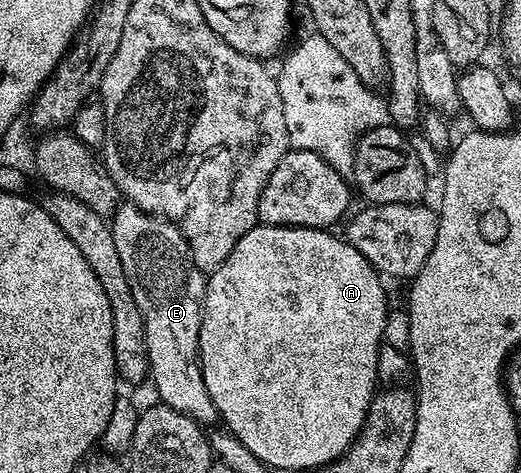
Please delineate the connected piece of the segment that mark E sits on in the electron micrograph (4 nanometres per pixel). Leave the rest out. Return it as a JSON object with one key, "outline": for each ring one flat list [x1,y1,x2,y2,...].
{"outline":[[122,204,112,215,110,231,116,240,124,276,128,276,128,288,132,288,132,297,136,299,136,308,140,308,140,316,144,316,150,361,148,378,151,383,154,381,154,386,162,397,159,398,161,405,171,406,176,412,188,415,193,422,199,424,217,423,218,409,216,404,212,404,212,396,208,396,208,388,204,388,202,361,198,359,198,337,202,323,202,301,206,298,207,275,194,266,186,238,180,228,167,218,145,214,138,206]]}

